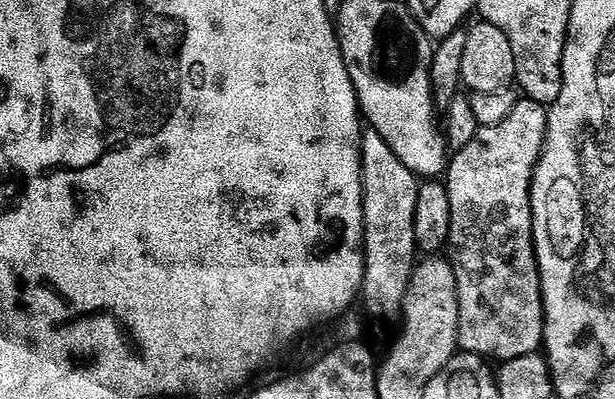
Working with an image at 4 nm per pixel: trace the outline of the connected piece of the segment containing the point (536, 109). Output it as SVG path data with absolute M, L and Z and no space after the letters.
M524 97L512 106L512 111L498 125L480 127L474 139L461 151L451 156L446 172L446 186L450 197L450 237L447 250L452 251L450 262L456 278L458 309L460 310L460 328L458 329L458 347L461 352L479 355L485 361L507 361L537 354L544 342L544 303L540 298L540 272L536 266L536 253L532 246L532 175L536 171L536 162L544 150L544 136L548 132L548 111L545 104L536 103Z

